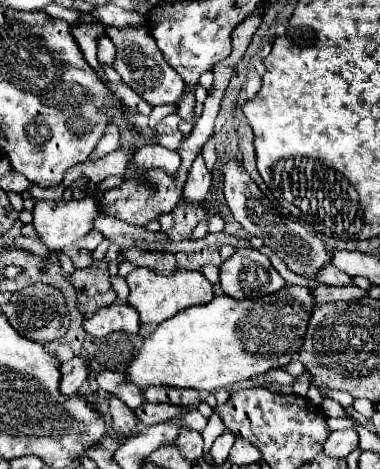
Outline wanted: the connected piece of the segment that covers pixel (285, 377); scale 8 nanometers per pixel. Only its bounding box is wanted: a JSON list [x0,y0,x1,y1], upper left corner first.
[252,369,296,387]

